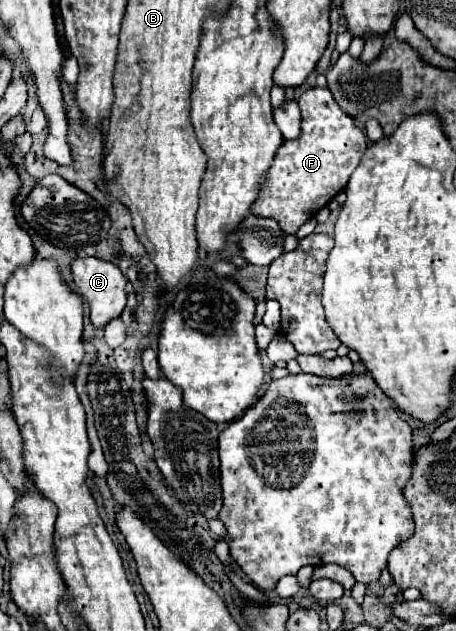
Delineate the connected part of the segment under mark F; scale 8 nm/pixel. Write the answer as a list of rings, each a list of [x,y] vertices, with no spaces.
[[[310,88],[302,92],[298,106],[302,112],[302,134],[298,140],[286,140],[278,148],[274,166],[270,166],[260,196],[250,208],[254,216],[278,220],[286,234],[298,232],[306,220],[346,188],[346,182],[368,144],[364,132],[342,112],[328,88]]]

